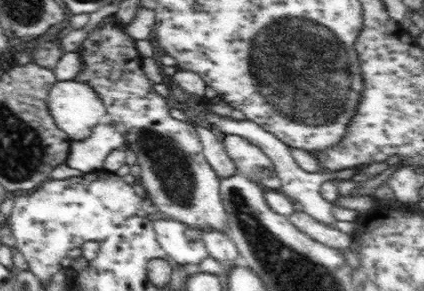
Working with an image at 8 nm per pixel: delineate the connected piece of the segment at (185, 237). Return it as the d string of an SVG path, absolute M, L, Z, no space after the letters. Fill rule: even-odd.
M175 220L153 222L161 248L181 266L199 264L209 256L201 231Z

